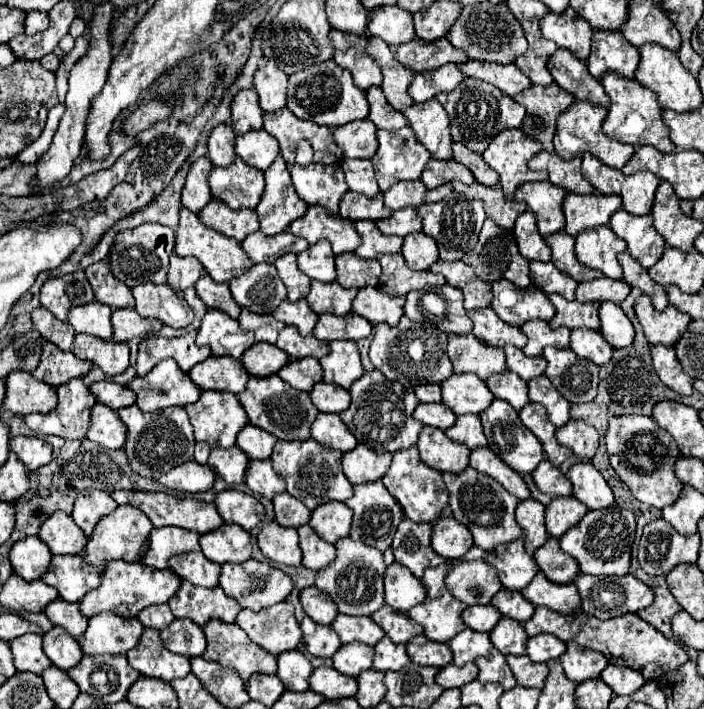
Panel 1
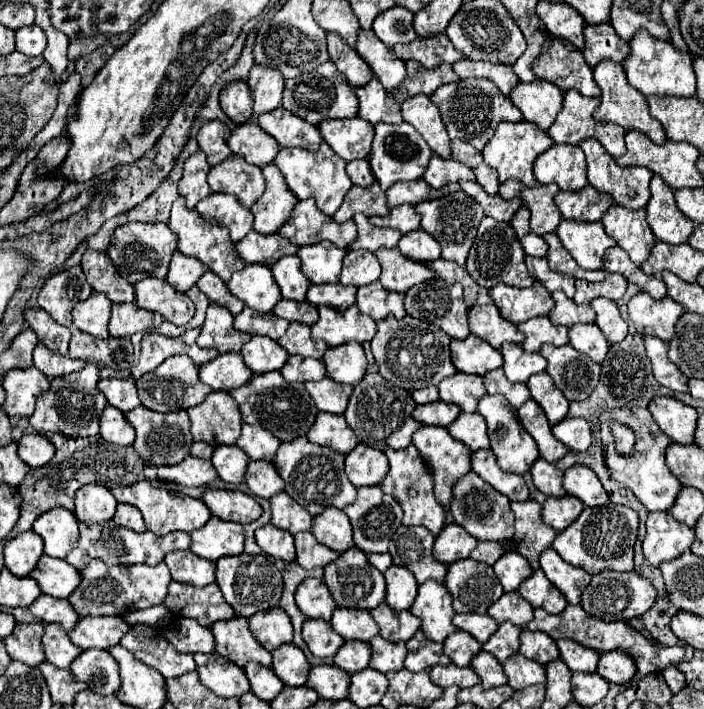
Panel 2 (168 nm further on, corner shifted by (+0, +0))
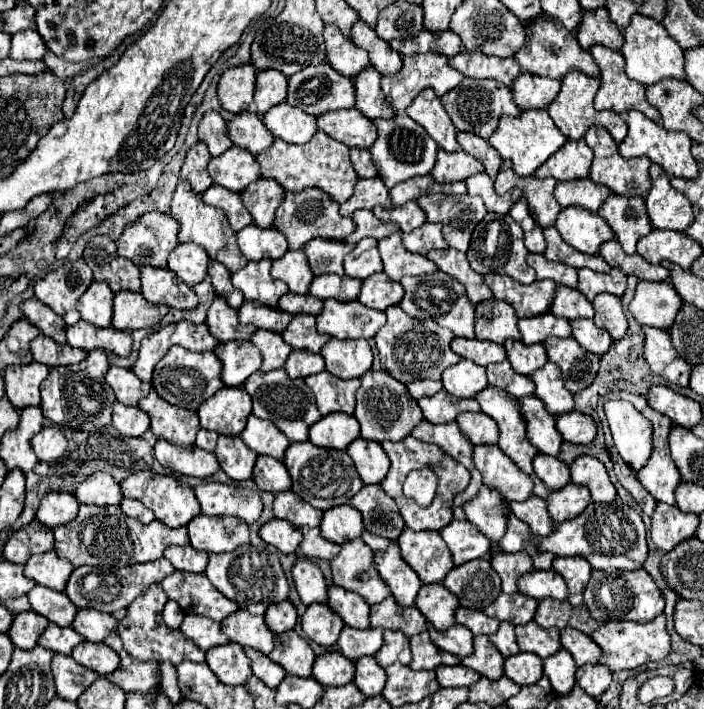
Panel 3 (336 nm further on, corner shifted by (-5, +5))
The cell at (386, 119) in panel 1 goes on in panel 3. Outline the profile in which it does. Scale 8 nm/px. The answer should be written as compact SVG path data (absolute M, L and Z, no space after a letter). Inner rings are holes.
M372 66L364 68L360 74L354 76L354 90L356 90L356 108L362 110L364 116L368 116L370 120L394 116L380 90L380 74Z

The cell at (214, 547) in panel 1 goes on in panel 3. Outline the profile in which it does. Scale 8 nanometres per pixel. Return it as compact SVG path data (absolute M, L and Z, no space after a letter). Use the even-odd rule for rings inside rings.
M196 516L188 522L188 538L196 550L232 552L248 544L248 526L228 516Z

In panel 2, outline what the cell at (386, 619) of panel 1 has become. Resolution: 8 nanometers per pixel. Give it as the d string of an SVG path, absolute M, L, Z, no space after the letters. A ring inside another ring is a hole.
M385 603L375 607L371 611L375 623L381 627L381 635L387 641L399 643L399 641L407 641L413 637L413 633L419 629L421 621L411 615L409 611L391 611L391 607L387 607Z

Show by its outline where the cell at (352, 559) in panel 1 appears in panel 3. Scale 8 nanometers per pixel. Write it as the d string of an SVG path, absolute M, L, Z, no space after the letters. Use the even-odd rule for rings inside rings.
M360 538L356 542L344 542L342 552L330 564L334 584L360 594L368 604L376 604L390 594L374 568L372 550Z

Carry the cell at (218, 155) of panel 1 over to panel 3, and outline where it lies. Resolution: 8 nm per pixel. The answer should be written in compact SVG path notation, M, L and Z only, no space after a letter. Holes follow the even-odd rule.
M216 110L206 112L204 118L200 120L198 138L200 138L200 142L204 142L208 146L212 156L220 156L222 152L226 152L232 146L232 140L226 134L226 122Z

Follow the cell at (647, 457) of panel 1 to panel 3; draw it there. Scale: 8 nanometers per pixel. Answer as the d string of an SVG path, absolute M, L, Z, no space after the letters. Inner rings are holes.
M608 392L602 400L610 400L610 398L624 398L628 402L632 402L638 412L642 412L654 426L654 450L652 456L648 460L648 464L638 470L638 480L642 482L642 486L658 500L664 504L674 504L674 490L680 484L680 472L676 470L676 464L670 458L670 450L668 450L668 434L672 428L672 422L652 410L646 402L644 396L634 396L630 392Z

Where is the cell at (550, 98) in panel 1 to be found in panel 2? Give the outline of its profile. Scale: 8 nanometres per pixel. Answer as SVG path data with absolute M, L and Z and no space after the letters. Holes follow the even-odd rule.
M535 79L533 83L519 83L509 99L523 113L525 121L531 121L541 131L547 131L555 121L555 115L563 107L563 91L549 81Z

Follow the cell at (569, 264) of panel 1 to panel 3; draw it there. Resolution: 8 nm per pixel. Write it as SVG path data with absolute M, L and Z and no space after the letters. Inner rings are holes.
M554 226L544 228L544 236L546 236L546 242L548 242L544 256L548 260L564 262L564 264L568 264L568 266L572 266L576 270L580 270L580 268L592 268L594 272L608 272L610 270L610 266L598 254L596 256L588 256L584 252L574 250L570 244L566 244L560 238L560 232Z

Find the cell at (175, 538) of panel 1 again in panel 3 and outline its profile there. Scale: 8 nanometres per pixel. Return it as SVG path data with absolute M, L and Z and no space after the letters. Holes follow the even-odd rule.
M80 504L78 516L72 522L68 522L68 526L56 526L54 538L56 538L54 546L56 554L76 568L84 564L112 568L112 566L130 566L138 562L152 562L162 556L166 546L190 544L186 528L168 528L158 520L142 524L136 522L134 518L128 518L120 510L120 506L88 506L88 504Z

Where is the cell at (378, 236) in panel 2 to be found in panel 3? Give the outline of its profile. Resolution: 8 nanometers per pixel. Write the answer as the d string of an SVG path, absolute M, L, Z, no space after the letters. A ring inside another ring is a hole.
M356 210L354 216L352 216L352 220L356 224L356 230L354 230L354 234L350 234L346 238L350 244L356 244L356 242L360 242L366 236L376 238L376 240L382 240L384 236L390 236L392 232L398 230L396 224L384 224L384 222L380 222L372 214L372 210Z

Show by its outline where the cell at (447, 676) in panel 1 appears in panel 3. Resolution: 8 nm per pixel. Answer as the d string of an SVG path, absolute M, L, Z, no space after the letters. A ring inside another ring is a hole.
M458 664L458 666L438 666L436 670L436 680L442 688L460 688L460 686L472 686L478 682L480 674Z

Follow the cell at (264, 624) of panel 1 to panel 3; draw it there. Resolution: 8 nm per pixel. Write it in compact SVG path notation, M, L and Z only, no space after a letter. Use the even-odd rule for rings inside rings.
M284 600L284 602L276 602L272 606L268 606L266 614L266 624L268 628L274 632L274 634L282 634L286 630L292 630L298 622L298 616L296 616L296 608L290 600Z

